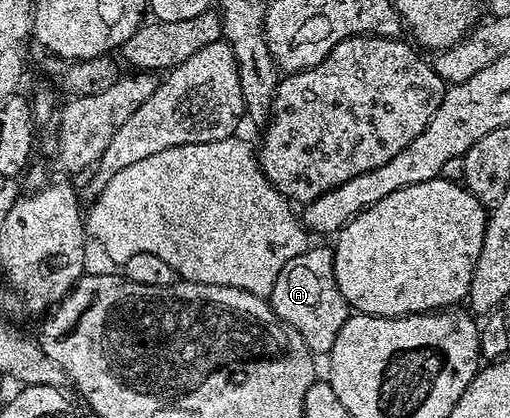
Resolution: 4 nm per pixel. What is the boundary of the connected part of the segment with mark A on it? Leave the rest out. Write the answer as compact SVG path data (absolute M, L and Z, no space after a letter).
M310 247L304 253L295 255L295 259L279 271L267 300L276 317L294 329L314 355L329 354L335 335L339 335L343 323L351 316L349 304L343 299L333 278L333 250L329 247Z

